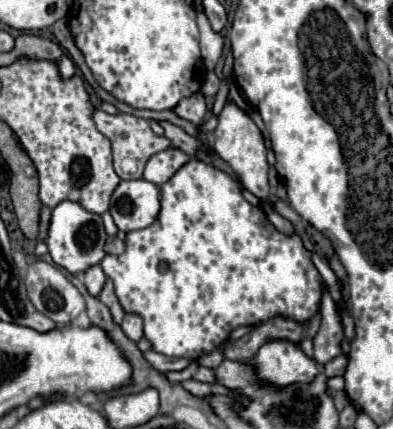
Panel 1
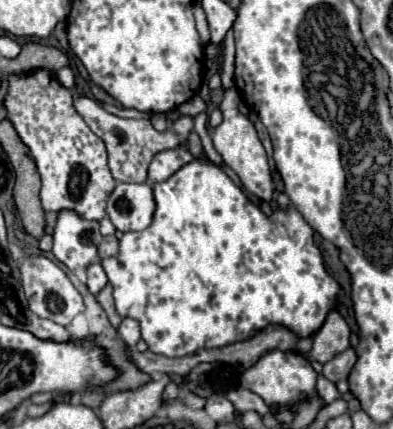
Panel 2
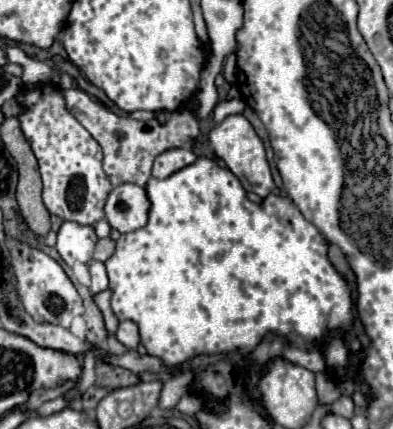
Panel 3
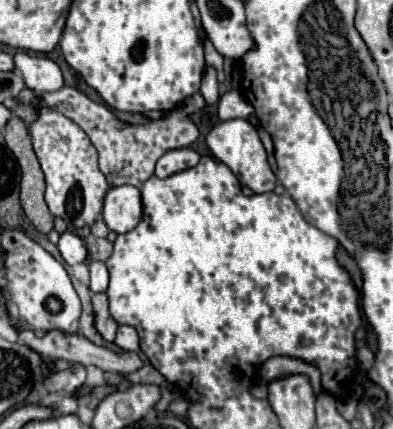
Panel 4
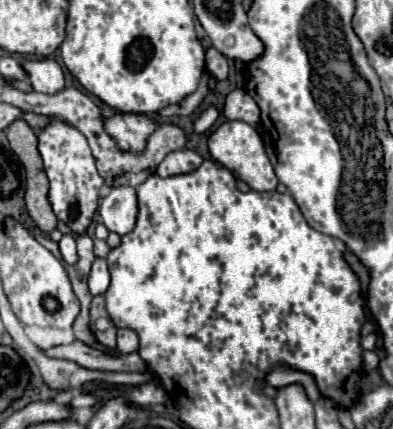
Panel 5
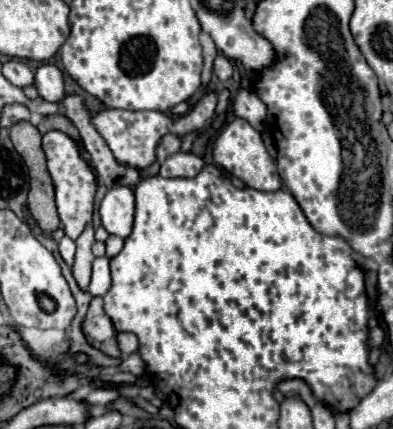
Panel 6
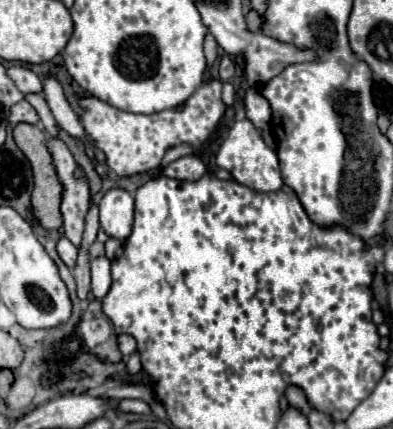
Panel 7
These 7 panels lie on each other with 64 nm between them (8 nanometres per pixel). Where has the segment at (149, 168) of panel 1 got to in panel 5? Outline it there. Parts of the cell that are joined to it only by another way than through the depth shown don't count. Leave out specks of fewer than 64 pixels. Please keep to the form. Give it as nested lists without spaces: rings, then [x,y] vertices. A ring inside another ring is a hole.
[[[184,148],[184,150],[170,152],[162,160],[162,164],[156,168],[156,174],[162,176],[162,178],[178,176],[178,174],[188,174],[188,172],[194,172],[200,164],[202,164],[202,158],[194,150]]]

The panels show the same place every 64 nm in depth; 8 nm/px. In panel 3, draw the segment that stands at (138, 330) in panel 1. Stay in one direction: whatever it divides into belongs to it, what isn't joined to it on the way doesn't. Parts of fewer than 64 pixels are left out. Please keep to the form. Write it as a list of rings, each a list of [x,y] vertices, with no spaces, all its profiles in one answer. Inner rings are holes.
[[[130,320],[126,322],[120,322],[118,326],[118,332],[116,332],[116,338],[118,342],[122,342],[128,350],[136,350],[138,344],[140,344],[140,338],[138,338],[138,326]]]

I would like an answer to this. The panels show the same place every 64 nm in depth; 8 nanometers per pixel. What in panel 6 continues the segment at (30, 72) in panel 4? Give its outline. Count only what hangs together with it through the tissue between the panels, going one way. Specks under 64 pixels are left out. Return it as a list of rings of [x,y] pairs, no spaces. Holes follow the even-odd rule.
[[[46,64],[36,70],[36,88],[40,96],[48,102],[62,102],[64,100],[64,82],[62,74],[56,66]]]

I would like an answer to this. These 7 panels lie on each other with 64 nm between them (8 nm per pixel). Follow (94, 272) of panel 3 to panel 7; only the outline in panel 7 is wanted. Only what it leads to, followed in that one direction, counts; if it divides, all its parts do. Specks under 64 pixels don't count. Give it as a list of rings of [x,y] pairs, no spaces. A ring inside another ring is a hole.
[[[100,256],[100,258],[94,258],[90,262],[90,270],[92,270],[92,294],[102,300],[108,290],[110,290],[110,260],[106,256]]]

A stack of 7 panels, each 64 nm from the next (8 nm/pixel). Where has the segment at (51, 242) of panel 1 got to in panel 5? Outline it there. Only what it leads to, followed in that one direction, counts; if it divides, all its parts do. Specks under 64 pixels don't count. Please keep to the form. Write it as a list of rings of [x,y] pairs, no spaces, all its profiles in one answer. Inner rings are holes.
[[[64,234],[64,236],[62,236],[62,240],[58,242],[58,246],[60,246],[62,258],[64,258],[68,264],[76,264],[78,254],[76,254],[76,240],[74,240],[74,236]]]

